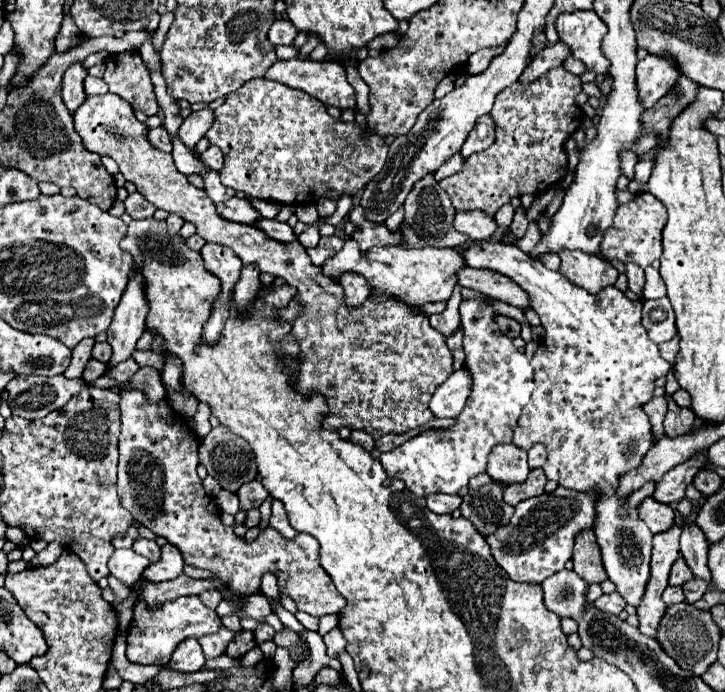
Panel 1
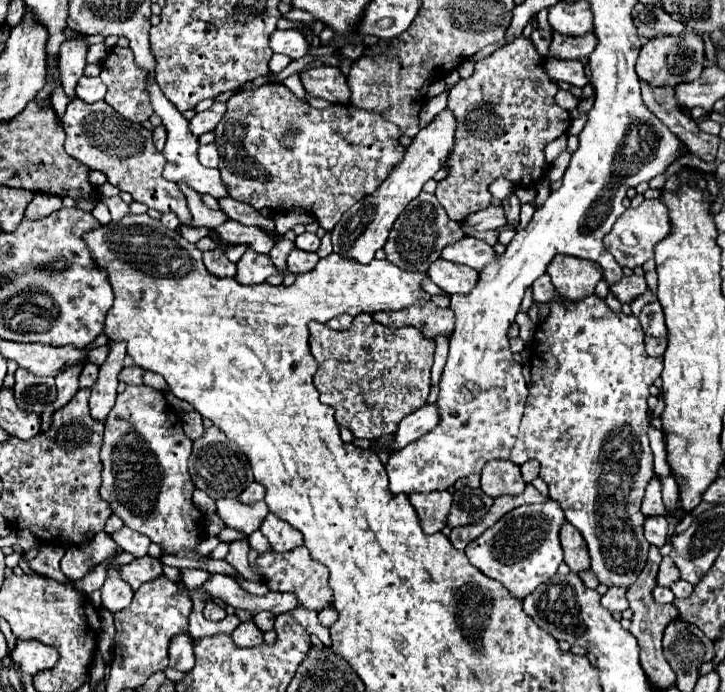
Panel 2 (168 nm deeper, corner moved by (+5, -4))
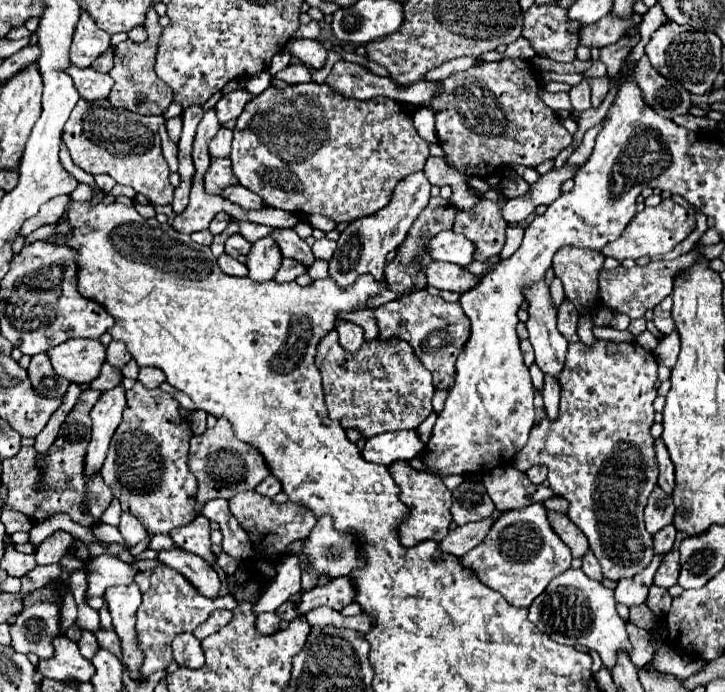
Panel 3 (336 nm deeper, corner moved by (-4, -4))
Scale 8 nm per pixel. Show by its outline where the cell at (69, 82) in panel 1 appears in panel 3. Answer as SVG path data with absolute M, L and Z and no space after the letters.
M81 12L71 44L71 64L79 68L89 68L93 60L99 58L111 46L109 40L111 36L97 28L95 20L87 12Z

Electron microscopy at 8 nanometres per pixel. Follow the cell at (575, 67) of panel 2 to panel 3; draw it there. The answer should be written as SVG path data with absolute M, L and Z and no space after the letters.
M585 78L591 86L591 102L593 108L597 108L601 104L601 100L605 98L607 90L609 90L609 78Z

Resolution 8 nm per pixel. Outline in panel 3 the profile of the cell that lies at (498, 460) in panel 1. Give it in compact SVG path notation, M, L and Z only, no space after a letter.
M499 466L493 468L483 476L483 484L487 488L487 494L495 502L497 510L515 510L523 508L533 502L543 502L555 492L547 486L531 484L527 480L527 474L519 472L513 466Z

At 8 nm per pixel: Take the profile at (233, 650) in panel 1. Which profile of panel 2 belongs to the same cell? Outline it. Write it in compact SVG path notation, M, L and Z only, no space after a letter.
M250 620L250 622L242 622L234 632L232 632L232 638L238 646L242 648L248 648L248 646L258 646L264 642L262 638L262 630L256 628L256 624Z

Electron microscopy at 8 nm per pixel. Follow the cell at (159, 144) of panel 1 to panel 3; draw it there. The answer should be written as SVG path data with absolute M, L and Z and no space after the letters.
M181 116L167 120L165 126L167 126L167 134L169 134L171 142L177 144L177 142L179 142L179 136L181 136Z

